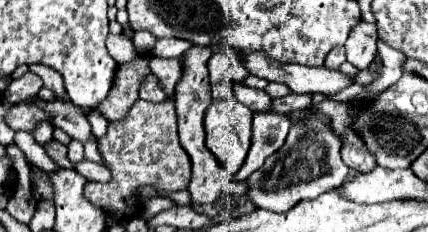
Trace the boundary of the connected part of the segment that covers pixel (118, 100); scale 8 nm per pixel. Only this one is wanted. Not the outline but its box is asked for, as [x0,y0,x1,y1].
[95,54,151,120]

